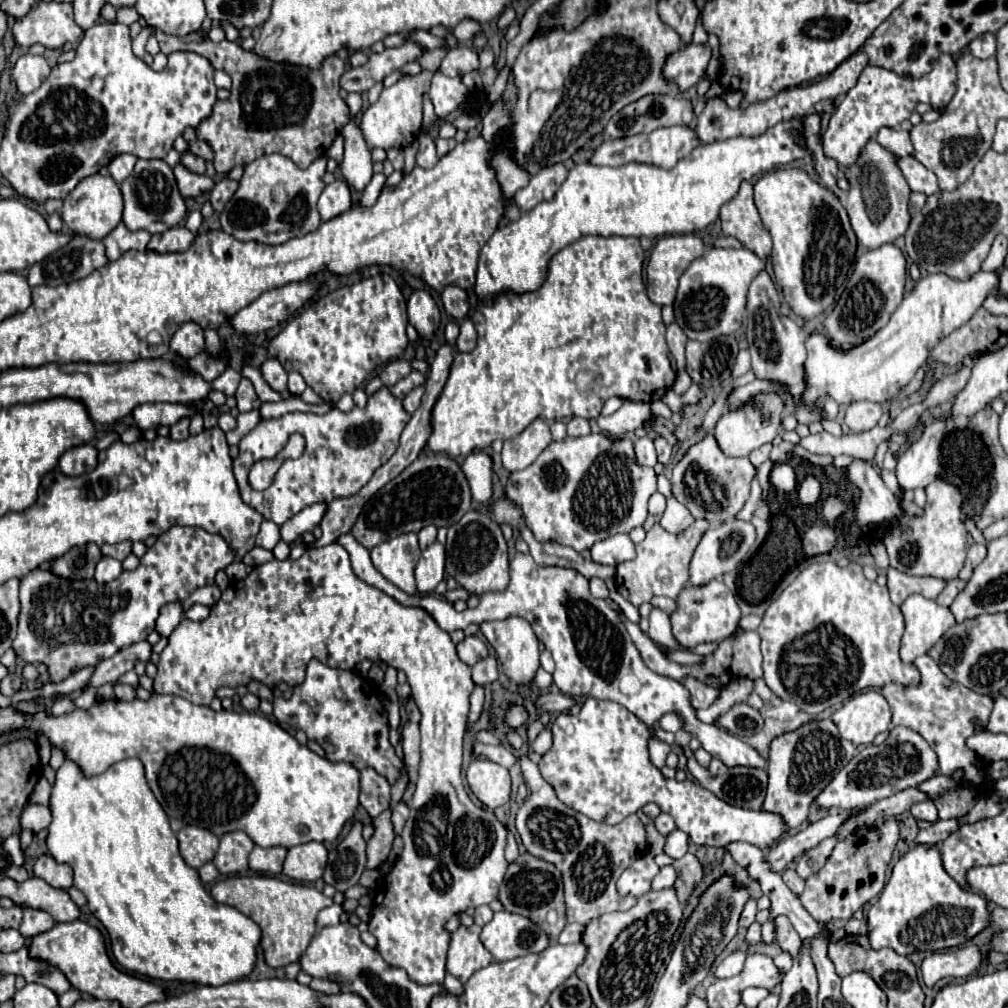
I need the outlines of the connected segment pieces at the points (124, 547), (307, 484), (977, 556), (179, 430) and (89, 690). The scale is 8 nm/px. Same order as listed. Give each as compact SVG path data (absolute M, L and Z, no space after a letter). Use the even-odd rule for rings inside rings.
M122 541L122 543L116 543L116 545L102 545L100 549L102 549L104 555L110 555L118 561L124 561L132 553L132 541Z
M382 387L372 397L368 397L366 407L354 407L344 413L340 409L330 409L324 415L314 413L286 413L278 419L262 419L248 435L240 441L240 455L234 459L234 477L240 487L242 499L260 511L266 519L282 525L292 515L300 513L312 503L332 501L336 497L350 497L358 493L372 477L372 473L396 453L400 433L404 431L410 415L404 413L402 401L392 397L388 387ZM300 433L306 439L306 447L300 459L286 459L274 479L274 483L264 491L254 491L248 483L250 467L266 457L274 457L284 449L288 437Z
M972 543L970 549L968 549L968 557L966 557L966 563L960 571L960 579L968 581L968 577L972 577L972 569L976 565L980 565L980 561L984 561L986 557L986 545L984 543Z
M182 419L180 423L170 427L170 439L180 441L180 439L186 439L186 437L188 437L188 419Z
M86 687L86 689L76 697L74 703L76 703L80 709L88 709L94 701L96 701L96 687Z

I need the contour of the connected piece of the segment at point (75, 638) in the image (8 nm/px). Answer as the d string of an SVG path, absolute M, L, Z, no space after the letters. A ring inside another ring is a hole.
M174 525L156 539L134 571L122 571L118 579L106 583L100 591L96 591L94 581L62 581L50 571L34 569L20 581L22 611L18 619L18 637L12 647L26 663L44 663L50 683L62 683L76 669L96 665L128 645L144 641L148 633L154 631L158 613L166 603L184 601L194 589L212 585L216 573L226 569L232 561L234 553L220 535L206 533L198 527ZM44 587L60 593L64 591L62 597L70 601L72 611L78 615L76 627L62 625L56 627L56 631L46 631L44 623L34 619L34 599Z

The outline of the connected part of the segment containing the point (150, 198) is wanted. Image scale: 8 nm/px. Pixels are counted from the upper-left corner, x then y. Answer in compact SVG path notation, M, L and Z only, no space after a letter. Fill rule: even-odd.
M138 159L134 173L120 183L120 191L124 195L124 225L130 231L146 229L150 233L162 233L178 225L186 215L186 205L176 187L174 173L162 159Z

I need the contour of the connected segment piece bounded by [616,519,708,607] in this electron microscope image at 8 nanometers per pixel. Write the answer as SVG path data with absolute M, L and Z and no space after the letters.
M700 519L694 521L684 533L672 535L660 525L654 525L642 543L636 545L636 559L624 561L616 567L616 589L618 593L628 599L634 607L640 607L642 603L650 601L656 595L666 595L676 599L682 587L688 583L688 563L692 559L692 553L702 539L704 531L708 529L708 521Z

